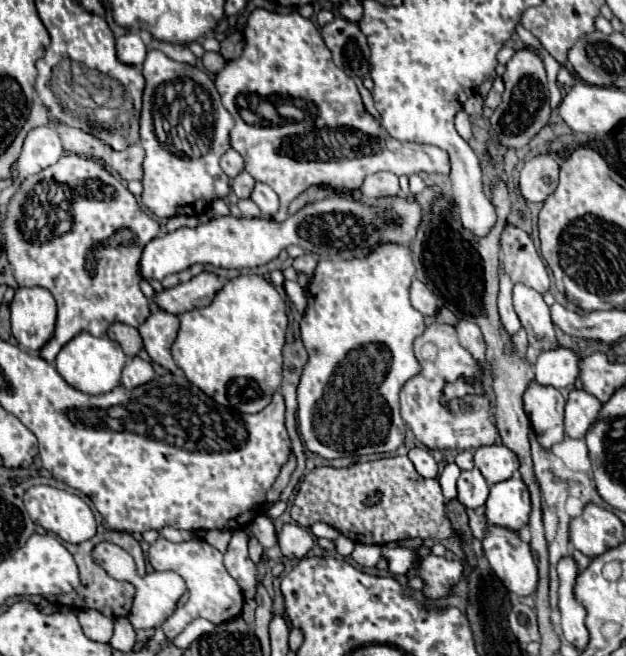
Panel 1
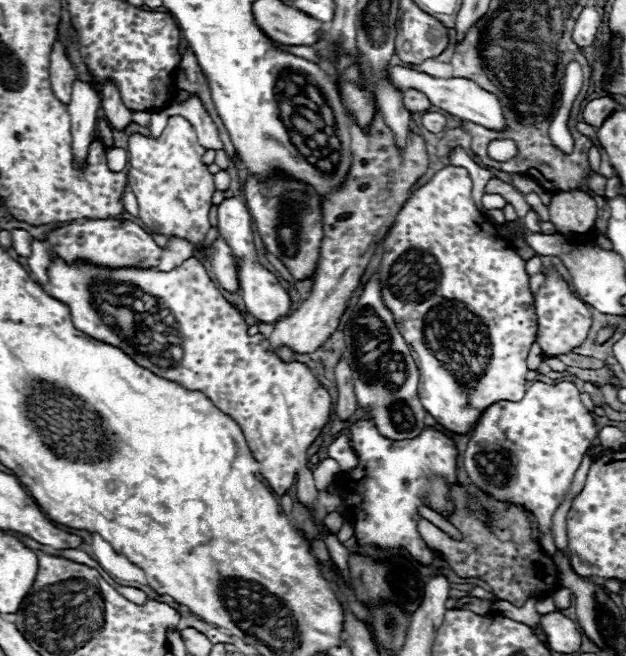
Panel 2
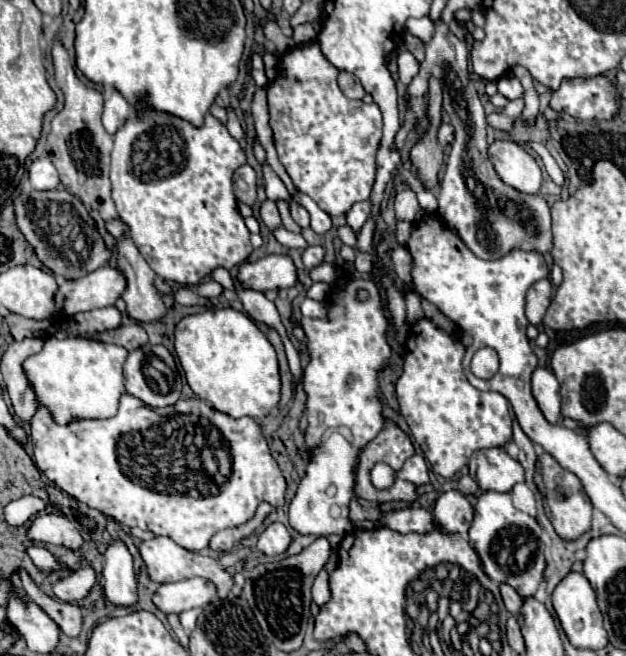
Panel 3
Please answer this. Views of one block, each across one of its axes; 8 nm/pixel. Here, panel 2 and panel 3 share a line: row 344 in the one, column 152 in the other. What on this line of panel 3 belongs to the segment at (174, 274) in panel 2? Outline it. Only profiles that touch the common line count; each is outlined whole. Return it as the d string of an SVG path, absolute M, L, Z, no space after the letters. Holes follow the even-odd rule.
M138 106L122 130L116 132L110 170L112 198L122 222L128 226L130 238L158 276L190 286L202 282L212 270L230 270L250 256L250 232L232 192L232 174L244 162L244 150L212 114L206 116L202 128L190 128L186 120L162 112L146 112L146 106ZM136 112L142 112L142 120L136 120Z

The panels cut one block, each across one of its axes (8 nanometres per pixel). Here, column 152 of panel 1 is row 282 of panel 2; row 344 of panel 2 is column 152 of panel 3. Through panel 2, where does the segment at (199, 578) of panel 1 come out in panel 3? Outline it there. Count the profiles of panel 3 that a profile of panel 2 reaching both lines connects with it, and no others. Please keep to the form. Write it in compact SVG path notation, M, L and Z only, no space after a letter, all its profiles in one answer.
M154 538L154 540L146 540L140 544L140 554L144 558L144 564L148 568L148 574L154 582L160 582L160 584L168 584L168 582L178 582L178 580L186 580L186 578L194 578L194 576L200 576L200 578L208 578L212 580L216 586L218 586L218 598L226 598L226 594L230 592L232 588L232 576L220 568L220 564L212 558L212 556L202 556L202 554L194 554L194 552L188 552L184 550L182 546L178 546L176 542L172 542L170 538Z

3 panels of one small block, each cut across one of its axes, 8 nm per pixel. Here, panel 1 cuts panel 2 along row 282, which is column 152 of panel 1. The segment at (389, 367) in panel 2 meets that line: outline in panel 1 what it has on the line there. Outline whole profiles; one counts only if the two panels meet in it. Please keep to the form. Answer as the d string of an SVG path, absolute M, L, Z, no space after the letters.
M134 356L122 370L122 386L124 388L136 388L154 378L154 368L150 362L142 360L140 356Z

